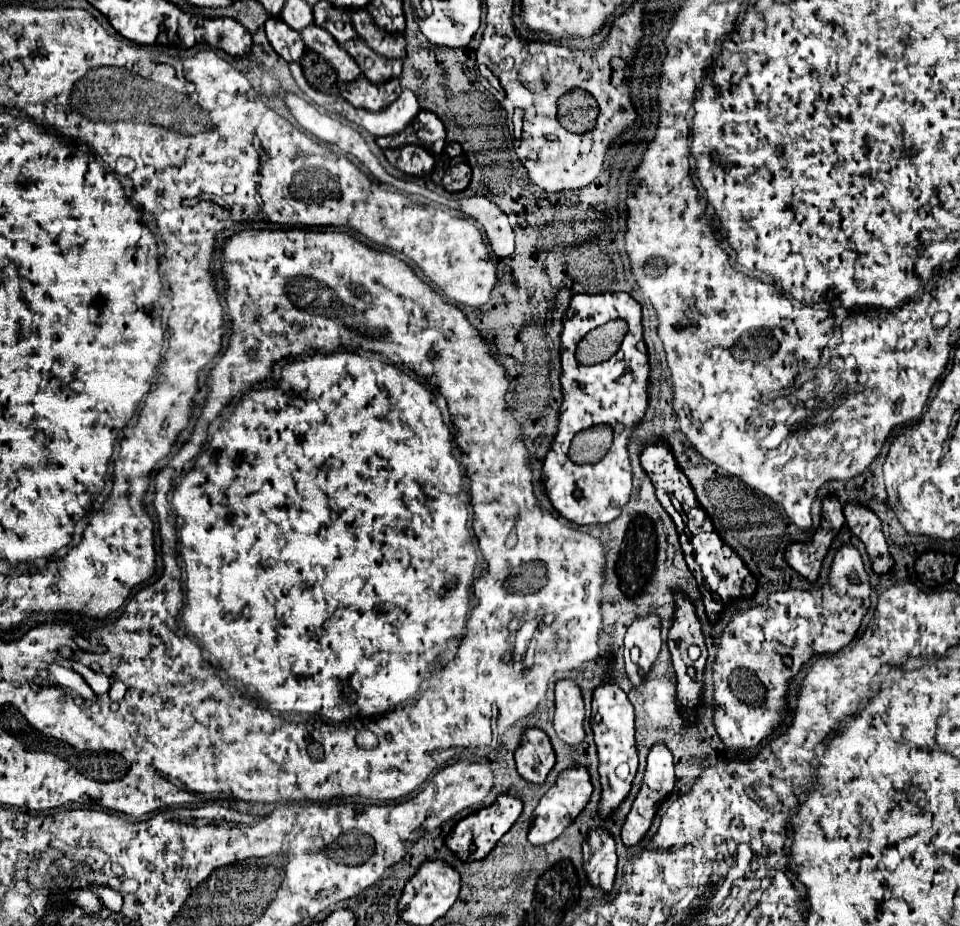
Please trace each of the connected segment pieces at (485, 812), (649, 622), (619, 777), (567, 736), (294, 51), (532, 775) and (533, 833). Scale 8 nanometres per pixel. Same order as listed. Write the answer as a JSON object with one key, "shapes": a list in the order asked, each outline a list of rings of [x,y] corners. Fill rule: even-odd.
{"shapes":[[[[498,796],[498,800],[488,806],[488,808],[482,808],[466,818],[462,818],[454,830],[446,836],[444,844],[446,848],[454,850],[456,856],[462,860],[462,862],[476,862],[476,860],[484,860],[488,856],[488,852],[496,846],[496,842],[510,830],[510,826],[516,822],[516,818],[520,816],[522,812],[522,804],[520,800],[516,800],[514,796]]],[[[658,616],[638,618],[630,624],[626,638],[624,638],[624,652],[628,654],[634,646],[640,648],[640,660],[636,666],[630,662],[626,664],[626,676],[634,688],[640,688],[660,652],[660,646],[662,646]]],[[[606,682],[602,688],[594,690],[592,712],[594,712],[592,730],[594,730],[594,742],[598,748],[598,774],[600,774],[600,784],[602,784],[598,814],[602,820],[606,820],[620,808],[620,804],[628,796],[632,788],[632,780],[638,770],[638,752],[636,752],[636,742],[634,742],[634,708],[628,702],[626,694],[614,682]]],[[[572,680],[556,682],[556,712],[554,730],[568,746],[578,746],[584,740],[584,702],[580,688]]],[[[270,18],[266,22],[266,34],[268,40],[272,44],[272,48],[288,62],[296,62],[302,58],[304,54],[304,42],[300,38],[300,34],[292,28],[288,28],[288,24],[284,24],[278,18]]],[[[538,728],[526,730],[518,750],[514,752],[514,758],[516,758],[518,774],[524,780],[534,782],[534,784],[544,784],[546,776],[550,774],[550,770],[556,764],[552,744],[550,744],[546,732],[538,730]]],[[[586,768],[564,770],[558,776],[556,784],[542,796],[540,804],[536,806],[534,820],[532,820],[532,826],[528,832],[528,842],[534,846],[544,846],[544,844],[556,840],[574,822],[574,818],[584,810],[584,806],[590,800],[590,794],[592,794],[592,784],[590,784],[590,776],[588,776]]]]}

